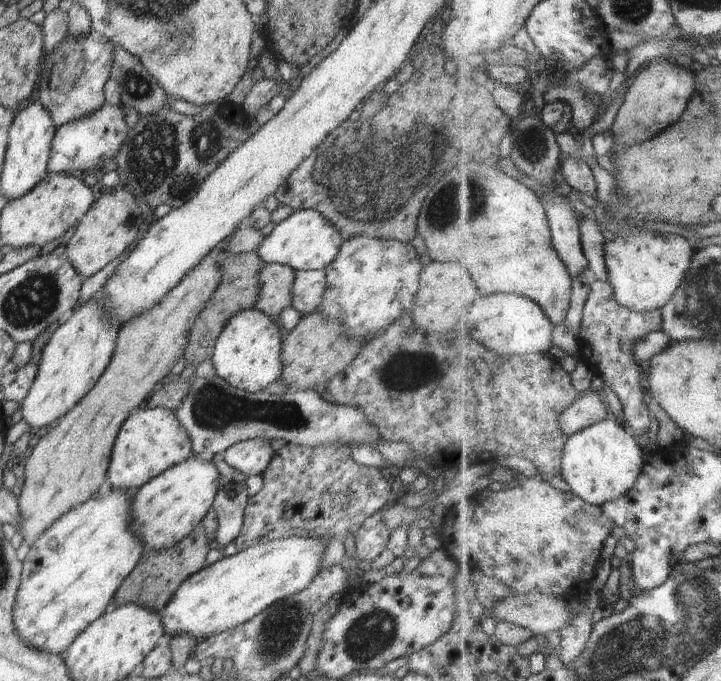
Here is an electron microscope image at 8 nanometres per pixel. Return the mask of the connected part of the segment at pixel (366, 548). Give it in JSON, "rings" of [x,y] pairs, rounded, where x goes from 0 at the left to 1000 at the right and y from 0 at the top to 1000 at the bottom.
{"rings":[[[527,750],[505,762],[505,769],[492,784],[494,816],[505,825],[516,825],[533,811],[541,787],[540,775],[533,772]]]}

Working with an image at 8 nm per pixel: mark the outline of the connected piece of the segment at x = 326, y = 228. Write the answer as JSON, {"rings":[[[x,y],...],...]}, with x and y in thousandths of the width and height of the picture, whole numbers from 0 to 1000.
{"rings":[[[419,307],[383,329],[363,352],[356,372],[366,385],[388,386],[409,398],[451,395],[466,379],[474,355],[469,336],[452,319],[438,308]]]}

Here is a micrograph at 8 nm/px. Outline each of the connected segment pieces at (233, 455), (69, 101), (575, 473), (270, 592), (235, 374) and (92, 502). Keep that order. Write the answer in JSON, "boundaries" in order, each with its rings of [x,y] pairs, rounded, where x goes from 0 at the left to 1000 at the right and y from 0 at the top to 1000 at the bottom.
{"boundaries":[[[[361,643],[333,649],[309,664],[313,681],[336,693],[341,702],[363,698],[372,687],[379,667],[374,649]]],[[[130,47],[117,54],[96,51],[75,78],[61,79],[54,103],[53,151],[68,166],[76,188],[112,176],[139,163],[146,153],[144,129],[155,101],[157,68],[130,59]]],[[[839,617],[800,634],[782,658],[781,693],[795,722],[818,740],[838,743],[870,727],[897,684],[895,664],[879,637],[856,617]]],[[[408,787],[359,796],[344,808],[311,816],[283,833],[255,852],[219,900],[229,937],[255,931],[272,934],[273,938],[288,937],[350,910],[383,883],[420,868],[441,843],[452,805],[454,799],[447,793]]],[[[347,454],[322,464],[304,490],[293,524],[305,555],[338,574],[358,576],[388,557],[391,496],[381,471],[359,455]]],[[[153,720],[147,728],[136,722],[122,737],[92,752],[78,764],[39,806],[32,824],[31,849],[19,884],[19,919],[33,946],[55,957],[89,960],[103,938],[147,899],[153,881],[175,847],[189,834],[202,805],[180,775],[180,740],[186,722]]]]}

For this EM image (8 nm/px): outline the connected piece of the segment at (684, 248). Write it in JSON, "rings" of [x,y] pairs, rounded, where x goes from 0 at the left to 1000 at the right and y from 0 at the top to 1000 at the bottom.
{"rings":[[[907,339],[868,342],[843,345],[840,360],[845,411],[852,419],[854,438],[879,458],[907,458],[925,451],[960,396],[963,374],[968,367],[940,344],[913,344]]]}

